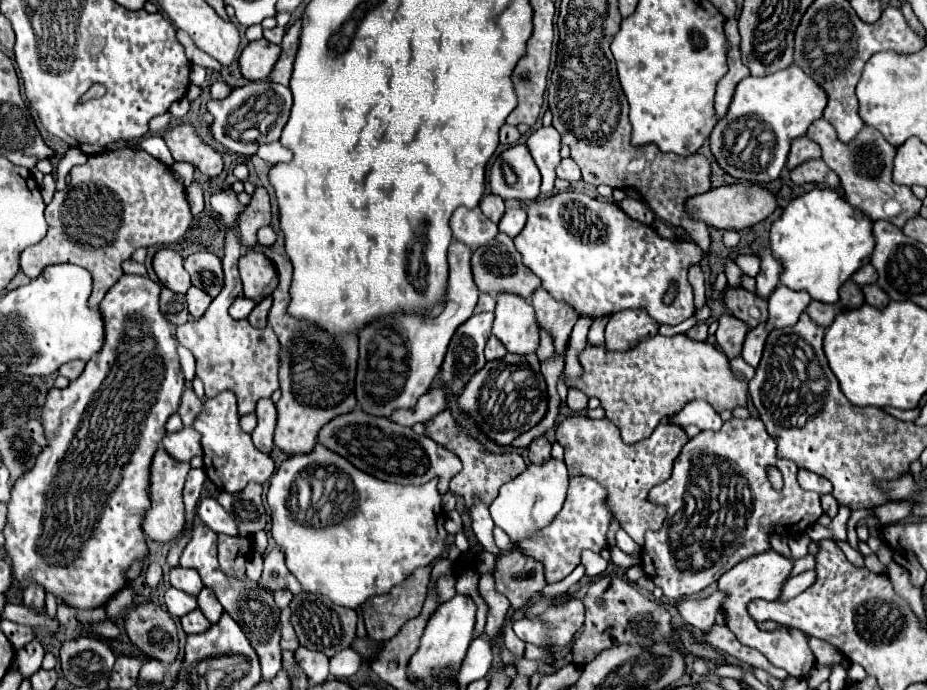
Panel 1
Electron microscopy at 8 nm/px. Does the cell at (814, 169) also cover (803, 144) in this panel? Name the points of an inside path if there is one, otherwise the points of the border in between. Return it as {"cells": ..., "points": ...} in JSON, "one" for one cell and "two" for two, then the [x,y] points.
{"cells":"two","points":[[786,172],[800,166],[803,162],[822,159]]}

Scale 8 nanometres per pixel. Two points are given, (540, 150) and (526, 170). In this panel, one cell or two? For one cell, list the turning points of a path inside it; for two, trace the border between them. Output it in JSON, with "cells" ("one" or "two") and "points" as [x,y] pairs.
{"cells":"two","points":[[526,144],[542,176],[541,196]]}

